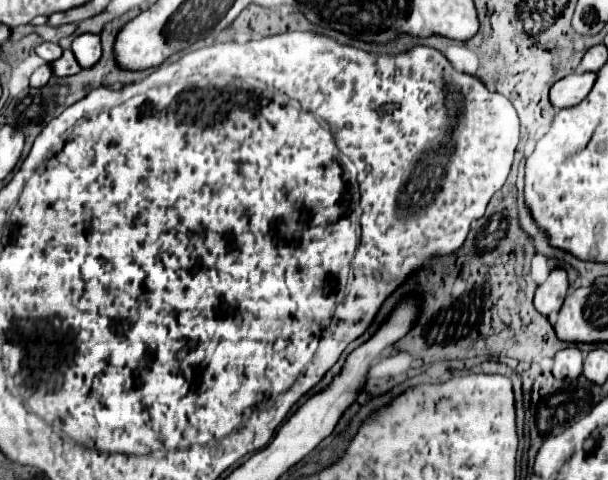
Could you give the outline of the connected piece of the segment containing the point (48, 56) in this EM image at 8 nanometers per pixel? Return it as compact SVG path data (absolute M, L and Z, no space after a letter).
M41 42L37 48L35 48L37 56L41 56L45 62L51 62L51 60L57 60L63 50L59 48L59 44L53 44L53 42Z

